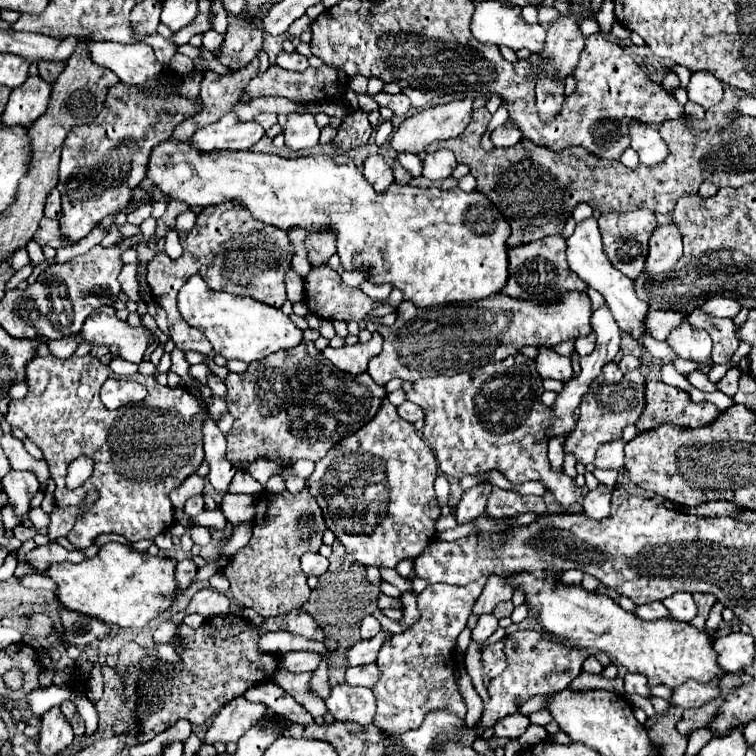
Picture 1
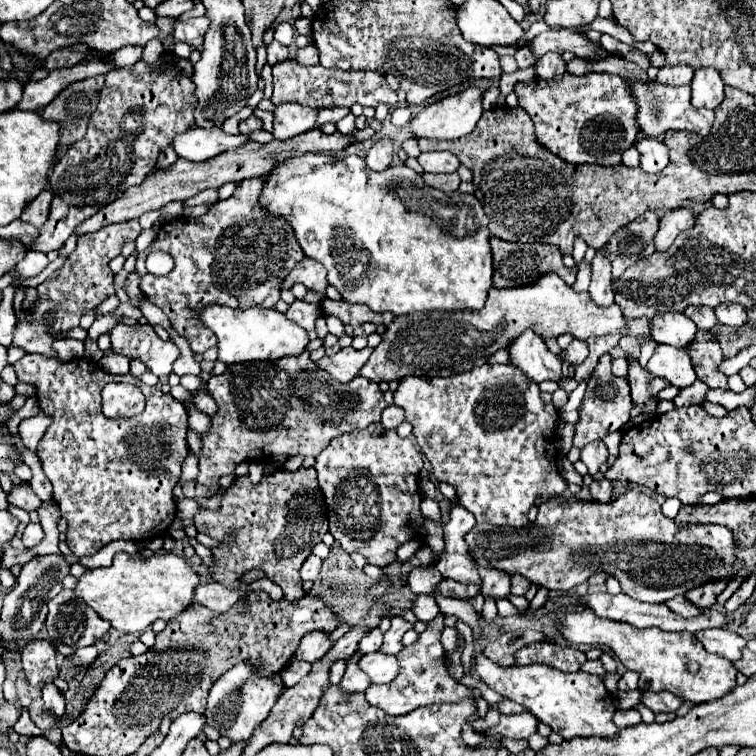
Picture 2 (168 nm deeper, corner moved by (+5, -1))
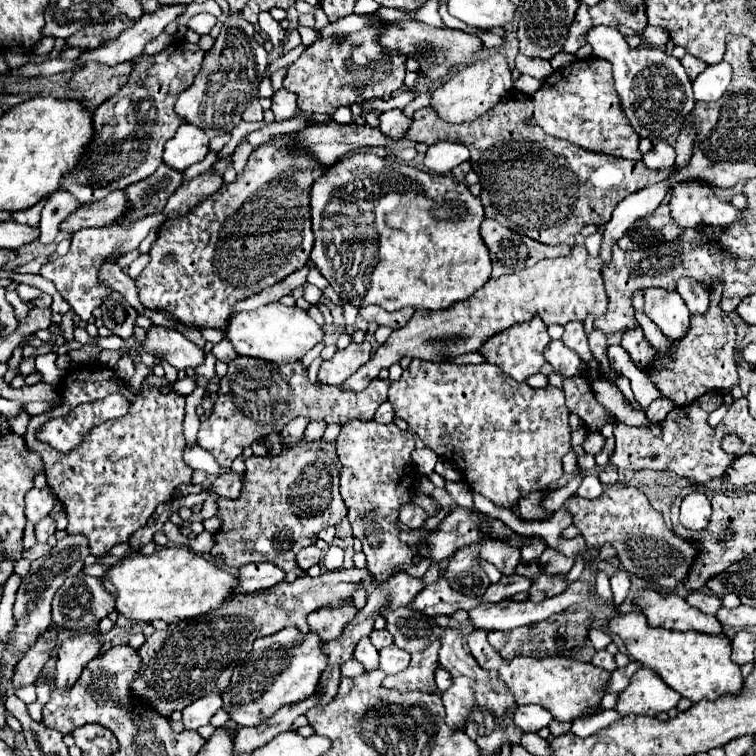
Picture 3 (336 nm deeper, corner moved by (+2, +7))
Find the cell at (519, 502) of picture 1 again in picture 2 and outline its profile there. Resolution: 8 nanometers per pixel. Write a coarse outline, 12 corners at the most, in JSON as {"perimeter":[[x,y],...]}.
{"perimeter":[[513,364],[395,390],[479,524],[567,488],[557,410]]}

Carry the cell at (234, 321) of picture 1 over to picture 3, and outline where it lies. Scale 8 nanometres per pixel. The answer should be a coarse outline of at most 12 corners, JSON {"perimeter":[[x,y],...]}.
{"perimeter":[[300,306],[230,318],[238,356],[284,364],[324,340]]}

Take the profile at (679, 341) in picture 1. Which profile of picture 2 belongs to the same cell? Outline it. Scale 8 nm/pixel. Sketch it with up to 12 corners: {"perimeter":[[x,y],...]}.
{"perimeter":[[665,312],[651,322],[651,338],[685,348],[697,326],[683,312]]}

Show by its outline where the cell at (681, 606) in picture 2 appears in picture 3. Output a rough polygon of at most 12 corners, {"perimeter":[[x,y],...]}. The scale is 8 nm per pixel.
{"perimeter":[[692,592],[686,602],[704,614],[716,614],[722,598]]}

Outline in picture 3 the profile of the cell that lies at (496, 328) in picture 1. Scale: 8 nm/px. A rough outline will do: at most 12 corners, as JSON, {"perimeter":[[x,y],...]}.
{"perimeter":[[584,244],[490,278],[470,302],[416,312],[340,388],[404,356],[444,362],[538,314],[546,326],[608,306]]}

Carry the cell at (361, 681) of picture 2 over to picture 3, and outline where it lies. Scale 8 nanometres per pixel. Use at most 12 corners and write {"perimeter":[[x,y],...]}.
{"perimeter":[[368,636],[358,642],[354,658],[368,672],[378,668],[378,650]]}

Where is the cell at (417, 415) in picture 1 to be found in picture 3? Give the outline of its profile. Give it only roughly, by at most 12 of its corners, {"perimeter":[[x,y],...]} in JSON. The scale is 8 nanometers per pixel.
{"perimeter":[[390,402],[376,410],[374,420],[380,424],[394,422],[394,408]]}

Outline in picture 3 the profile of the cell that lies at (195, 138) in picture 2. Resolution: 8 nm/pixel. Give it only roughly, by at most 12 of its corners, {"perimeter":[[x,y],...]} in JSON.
{"perimeter":[[182,124],[162,160],[184,172],[208,154],[208,136]]}

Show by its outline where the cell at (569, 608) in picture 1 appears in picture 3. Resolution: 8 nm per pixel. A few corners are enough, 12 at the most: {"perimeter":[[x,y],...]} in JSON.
{"perimeter":[[640,612],[610,628],[632,660],[692,702],[744,686],[730,640],[650,628]]}

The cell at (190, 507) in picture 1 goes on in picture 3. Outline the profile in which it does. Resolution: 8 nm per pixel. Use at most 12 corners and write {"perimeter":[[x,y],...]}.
{"perimeter":[[200,444],[184,446],[184,462],[194,470],[220,468]]}

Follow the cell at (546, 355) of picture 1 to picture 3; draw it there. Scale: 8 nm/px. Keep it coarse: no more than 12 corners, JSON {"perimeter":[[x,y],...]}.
{"perimeter":[[540,316],[494,334],[478,352],[516,382],[546,362]]}

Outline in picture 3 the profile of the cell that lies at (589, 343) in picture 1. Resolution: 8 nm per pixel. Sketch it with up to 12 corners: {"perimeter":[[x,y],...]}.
{"perimeter":[[552,340],[544,352],[554,372],[574,376],[580,358],[562,340]]}

